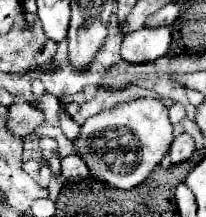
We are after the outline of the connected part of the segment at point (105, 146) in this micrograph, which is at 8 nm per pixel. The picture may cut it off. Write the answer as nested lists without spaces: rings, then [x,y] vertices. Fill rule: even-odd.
[[[140,98],[88,118],[82,126],[82,136],[74,146],[96,178],[114,188],[132,190],[150,176],[156,164],[162,162],[174,140],[172,132],[174,128],[168,120],[168,108],[162,100]]]

